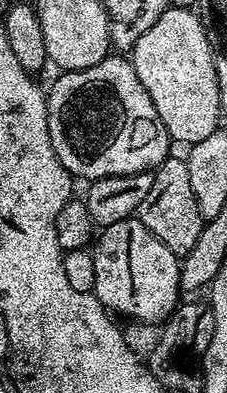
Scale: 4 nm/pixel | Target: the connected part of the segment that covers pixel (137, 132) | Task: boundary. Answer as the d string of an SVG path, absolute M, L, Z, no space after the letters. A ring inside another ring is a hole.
M109 57L98 65L90 65L90 69L57 74L52 88L49 86L46 91L48 132L52 148L58 161L62 161L69 175L77 180L91 181L102 177L152 171L170 155L168 151L170 140L166 133L166 125L162 125L162 117L158 117L158 109L154 109L150 93L142 89L142 81L138 81L138 73L134 73L132 62L124 57L116 58L120 59Z

